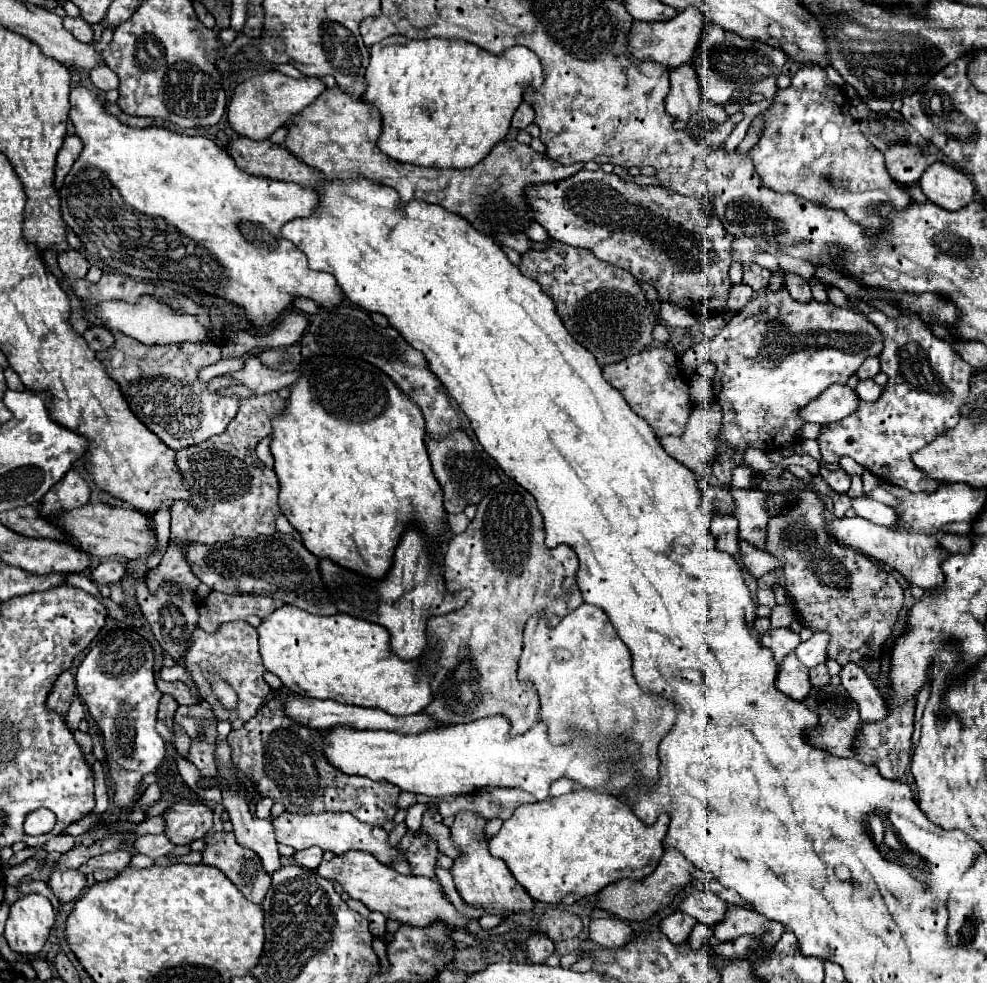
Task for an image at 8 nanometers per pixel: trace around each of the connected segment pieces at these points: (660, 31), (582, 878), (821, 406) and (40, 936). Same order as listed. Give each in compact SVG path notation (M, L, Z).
M687 8L667 22L633 22L629 32L629 50L639 60L651 60L671 68L691 64L695 50L699 48L699 42L703 38L703 28L705 18L695 8Z
M577 788L563 796L549 796L541 802L519 806L501 830L489 840L489 852L507 862L511 874L529 892L533 900L547 904L573 904L585 896L601 892L605 886L623 878L643 878L655 870L663 856L663 840L667 834L669 816L661 814L655 824L647 826L635 818L631 806L613 794Z
M829 386L823 390L823 394L809 402L805 410L799 410L799 418L805 422L817 422L817 424L829 424L837 422L851 412L855 412L859 406L857 394L847 386Z
M25 894L11 904L3 934L13 952L37 954L47 942L53 924L55 910L51 902L41 894Z

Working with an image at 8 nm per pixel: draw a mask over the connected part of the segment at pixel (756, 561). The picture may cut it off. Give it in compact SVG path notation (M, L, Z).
M741 542L739 560L741 560L743 568L745 568L751 576L755 576L755 578L761 578L761 576L765 576L765 574L771 572L771 570L782 568L779 560L773 558L771 554L765 554L765 552L757 550L755 546L751 546L751 544L747 544L747 542Z

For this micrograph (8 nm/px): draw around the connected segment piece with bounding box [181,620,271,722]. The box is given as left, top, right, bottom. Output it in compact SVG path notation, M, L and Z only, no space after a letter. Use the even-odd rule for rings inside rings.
M235 620L229 624L219 626L219 630L215 630L215 634L207 634L205 630L201 630L199 626L195 626L193 630L193 642L191 646L185 650L181 662L185 664L185 668L189 670L189 674L193 676L193 680L197 680L197 686L201 688L201 694L205 694L205 702L209 702L215 710L217 720L251 720L257 710L261 708L261 704L265 702L265 698L271 694L271 686L265 682L265 672L267 668L263 666L261 654L259 654L259 634L257 628L253 628L251 624L247 624L245 620ZM205 670L213 670L217 674L221 674L223 678L227 678L227 682L231 684L237 696L239 696L239 706L233 712L227 712L217 698L211 694L209 682L205 678Z

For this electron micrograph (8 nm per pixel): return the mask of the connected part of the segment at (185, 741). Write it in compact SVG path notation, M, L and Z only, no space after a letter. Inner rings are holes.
M175 724L173 730L175 730L175 736L177 736L177 740L175 740L175 748L177 748L177 752L179 752L181 758L187 758L185 754L187 754L189 748L191 748L191 740L189 740L189 736L185 734L185 730L183 730L181 726Z

